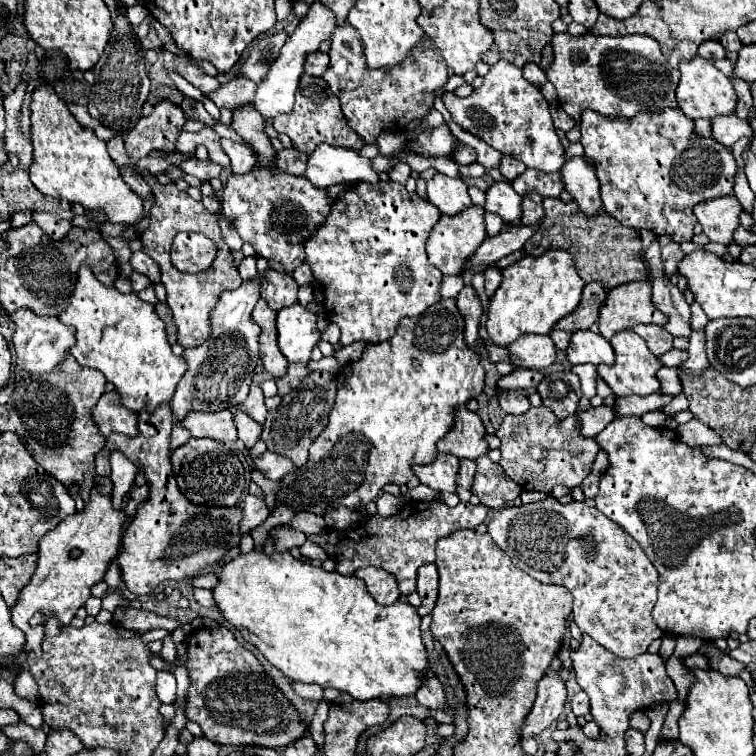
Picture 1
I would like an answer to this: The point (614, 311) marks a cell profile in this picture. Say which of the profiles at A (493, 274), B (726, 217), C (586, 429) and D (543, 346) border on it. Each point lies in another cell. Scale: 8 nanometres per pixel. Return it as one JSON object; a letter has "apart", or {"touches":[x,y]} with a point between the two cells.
{"A":"apart","B":"apart","C":"apart","D":"apart"}

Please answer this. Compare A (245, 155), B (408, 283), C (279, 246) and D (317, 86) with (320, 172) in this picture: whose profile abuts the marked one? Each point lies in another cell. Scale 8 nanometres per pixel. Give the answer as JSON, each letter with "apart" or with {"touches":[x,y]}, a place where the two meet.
{"A":"apart","B":{"touches":[369,181]},"C":{"touches":[312,184]},"D":{"touches":[333,145]}}

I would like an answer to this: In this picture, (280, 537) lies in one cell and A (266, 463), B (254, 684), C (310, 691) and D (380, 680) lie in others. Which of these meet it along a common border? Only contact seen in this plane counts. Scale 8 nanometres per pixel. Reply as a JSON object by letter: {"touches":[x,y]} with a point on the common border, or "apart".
{"A":"apart","B":"apart","C":"apart","D":{"touches":[281,550]}}

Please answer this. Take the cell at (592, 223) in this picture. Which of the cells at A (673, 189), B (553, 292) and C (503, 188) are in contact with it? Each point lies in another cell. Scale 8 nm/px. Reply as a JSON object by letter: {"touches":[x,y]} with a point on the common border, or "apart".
{"A":{"touches":[619,221]},"B":{"touches":[564,251]},"C":{"touches":[521,210]}}

